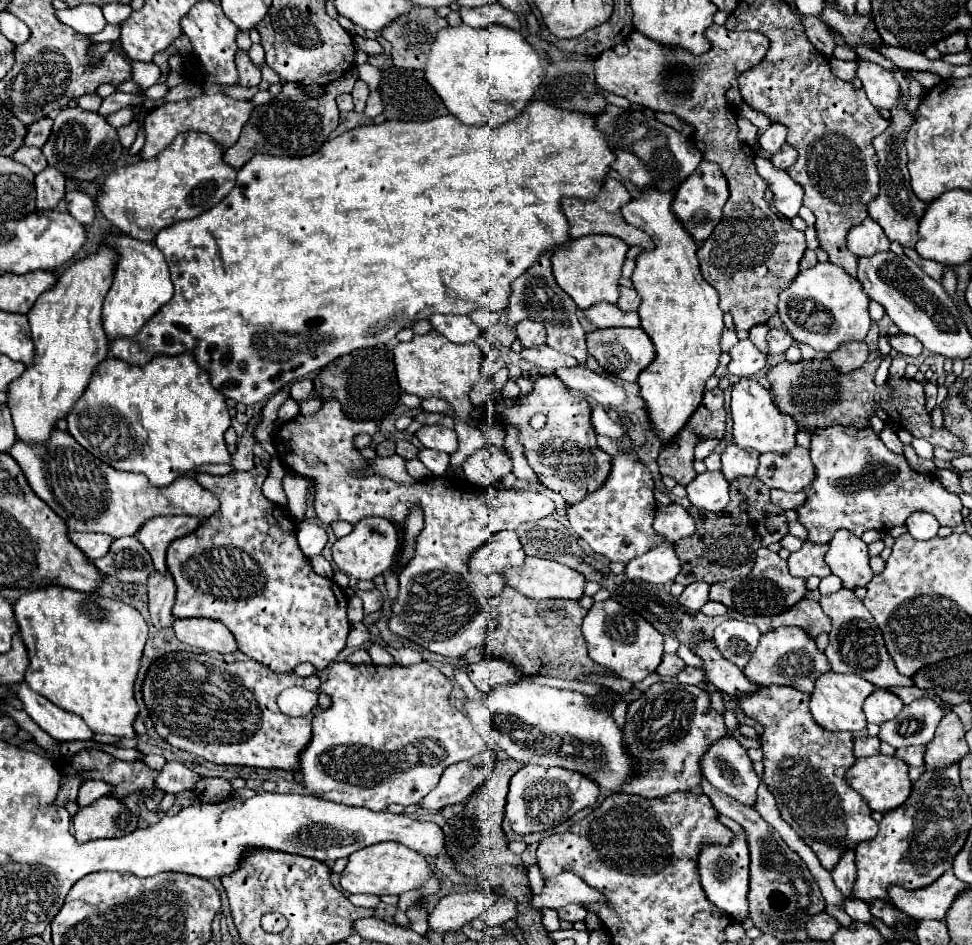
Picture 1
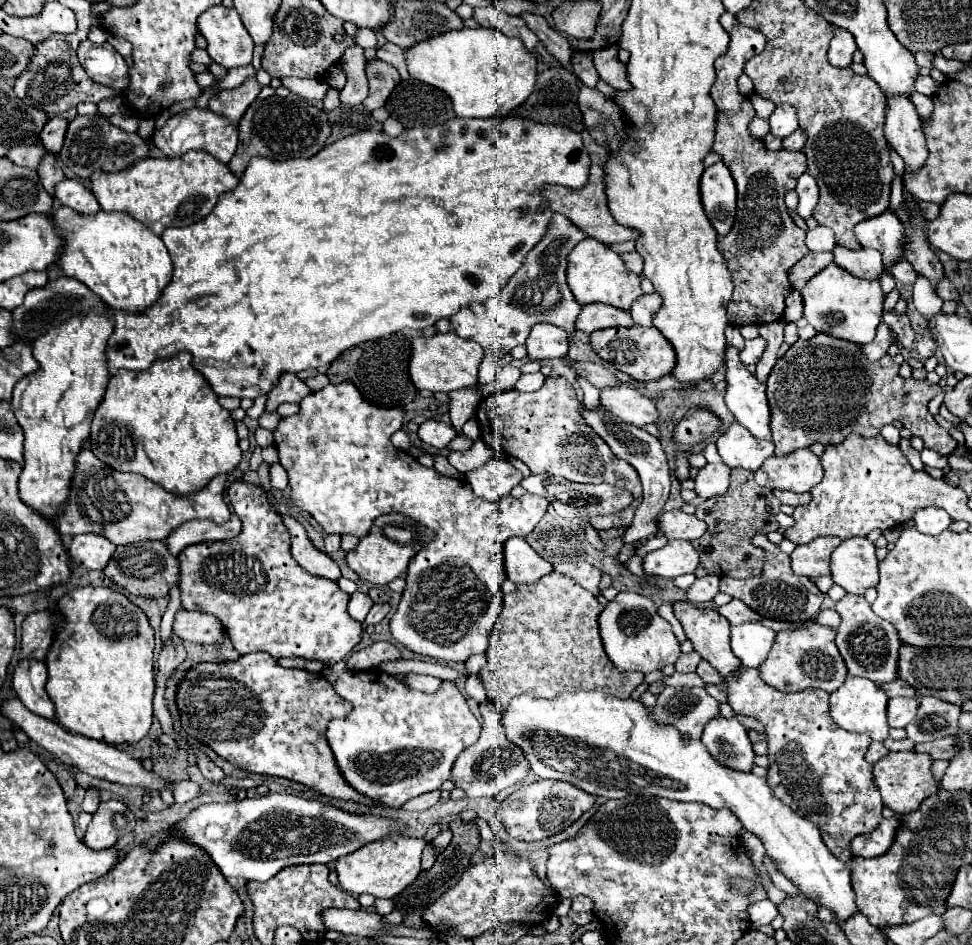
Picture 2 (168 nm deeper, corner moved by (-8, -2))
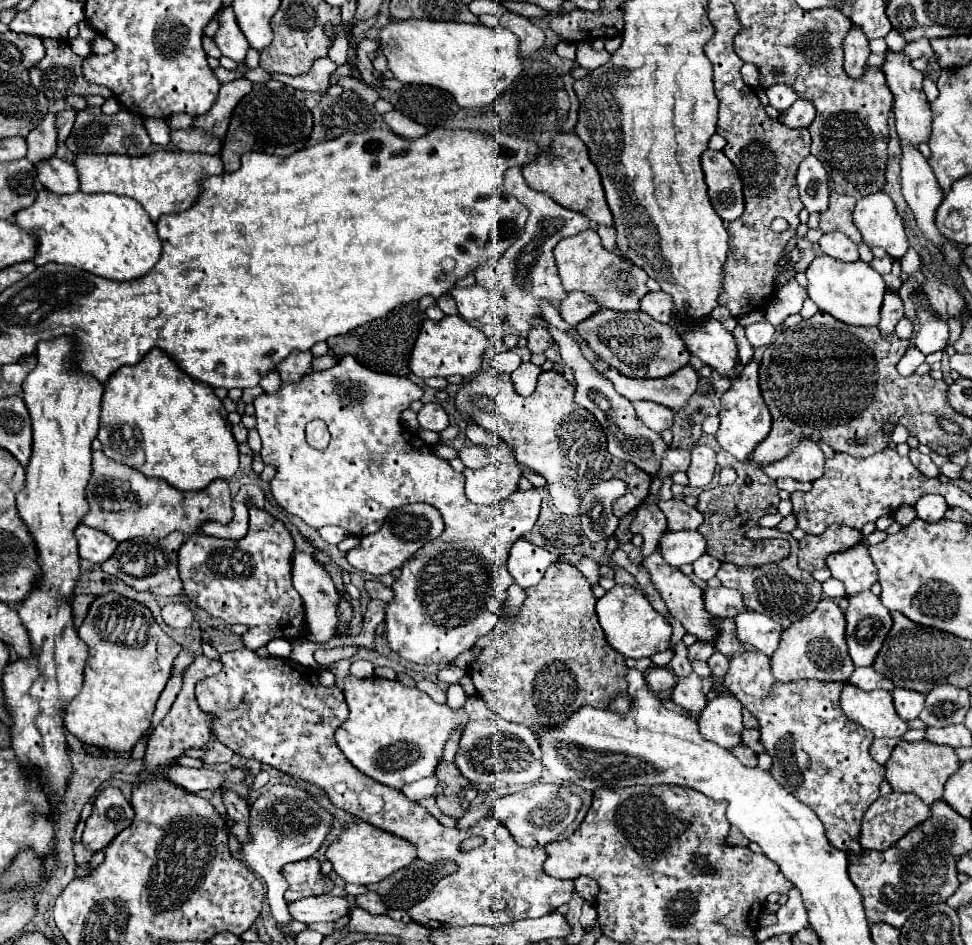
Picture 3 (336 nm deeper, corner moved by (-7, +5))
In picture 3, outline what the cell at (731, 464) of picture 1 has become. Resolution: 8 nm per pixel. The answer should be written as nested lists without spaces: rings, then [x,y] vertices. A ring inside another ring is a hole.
[[[749,362],[741,376],[735,378],[731,382],[731,388],[723,394],[721,398],[721,426],[717,432],[717,440],[721,444],[723,450],[731,452],[737,460],[747,460],[751,450],[755,450],[755,446],[767,438],[769,430],[771,430],[771,414],[767,410],[767,404],[761,398],[761,390],[759,390],[759,362]]]

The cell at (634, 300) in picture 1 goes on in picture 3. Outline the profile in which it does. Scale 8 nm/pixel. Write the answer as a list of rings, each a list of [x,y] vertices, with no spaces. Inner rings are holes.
[[[649,292],[643,296],[641,310],[647,312],[657,322],[669,324],[671,322],[671,310],[673,310],[673,298],[663,292]]]

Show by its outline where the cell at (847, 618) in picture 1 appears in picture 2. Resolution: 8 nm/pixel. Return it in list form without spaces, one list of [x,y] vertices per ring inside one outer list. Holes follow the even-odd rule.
[[[844,595],[836,603],[834,609],[842,617],[842,623],[836,633],[836,645],[838,645],[838,651],[840,651],[846,667],[848,667],[848,673],[866,677],[880,685],[900,679],[900,673],[896,667],[896,661],[900,655],[900,639],[898,639],[896,629],[888,621],[880,619],[870,609],[870,603],[862,595]]]

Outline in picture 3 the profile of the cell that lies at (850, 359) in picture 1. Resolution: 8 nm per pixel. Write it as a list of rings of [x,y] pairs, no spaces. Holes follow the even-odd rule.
[[[891,288],[885,290],[885,300],[881,306],[881,322],[879,322],[879,330],[881,334],[891,334],[895,330],[895,324],[903,318],[905,310],[903,310],[903,300],[897,292],[893,292]]]

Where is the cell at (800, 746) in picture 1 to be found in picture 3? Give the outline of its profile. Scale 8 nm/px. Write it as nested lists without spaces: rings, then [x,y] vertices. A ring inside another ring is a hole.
[[[717,618],[715,628],[715,648],[731,658],[723,686],[757,718],[761,742],[773,758],[771,776],[819,816],[831,846],[859,854],[863,850],[859,846],[861,818],[867,806],[879,798],[885,768],[869,754],[869,746],[875,740],[873,734],[849,720],[839,706],[839,694],[845,684],[821,680],[779,682],[771,674],[769,656],[757,650],[747,652],[737,642],[733,618]]]

